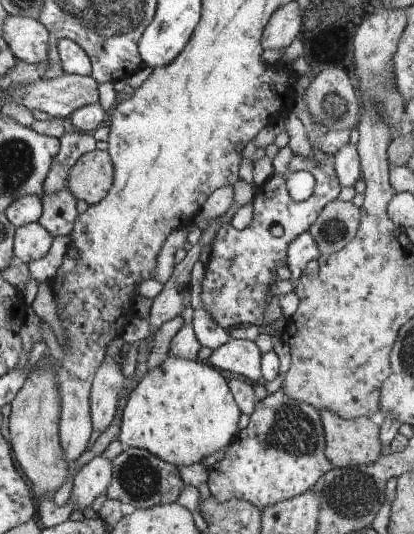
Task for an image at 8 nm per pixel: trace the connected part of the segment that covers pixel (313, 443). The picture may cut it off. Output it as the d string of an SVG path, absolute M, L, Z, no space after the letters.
M282 386L255 403L248 426L239 431L224 458L207 468L207 486L217 502L241 499L262 511L313 488L319 477L334 467L325 456L325 449L326 436L319 411L289 398Z

